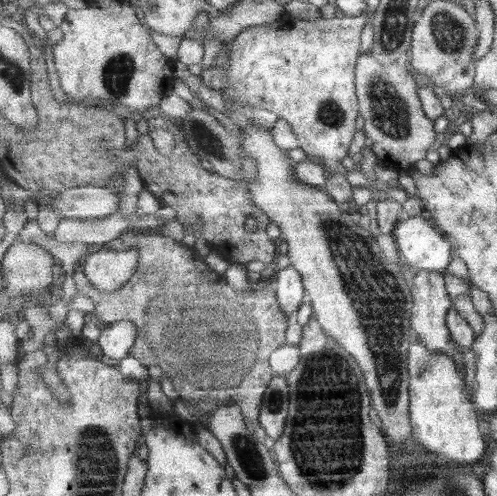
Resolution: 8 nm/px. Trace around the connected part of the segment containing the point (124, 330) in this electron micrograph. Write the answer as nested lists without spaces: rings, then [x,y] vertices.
[[[130,320],[103,325],[97,343],[105,356],[120,362],[130,355],[135,346],[137,331],[136,324]]]

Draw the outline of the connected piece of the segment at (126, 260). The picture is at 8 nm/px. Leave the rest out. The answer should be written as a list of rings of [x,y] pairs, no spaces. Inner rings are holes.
[[[132,247],[123,251],[102,248],[87,255],[83,271],[95,288],[113,292],[122,289],[137,272],[139,257]]]

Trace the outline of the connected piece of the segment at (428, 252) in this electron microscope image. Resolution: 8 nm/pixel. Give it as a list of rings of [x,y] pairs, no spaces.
[[[411,217],[397,225],[393,238],[406,265],[445,273],[451,264],[451,244],[433,226],[431,219]]]

